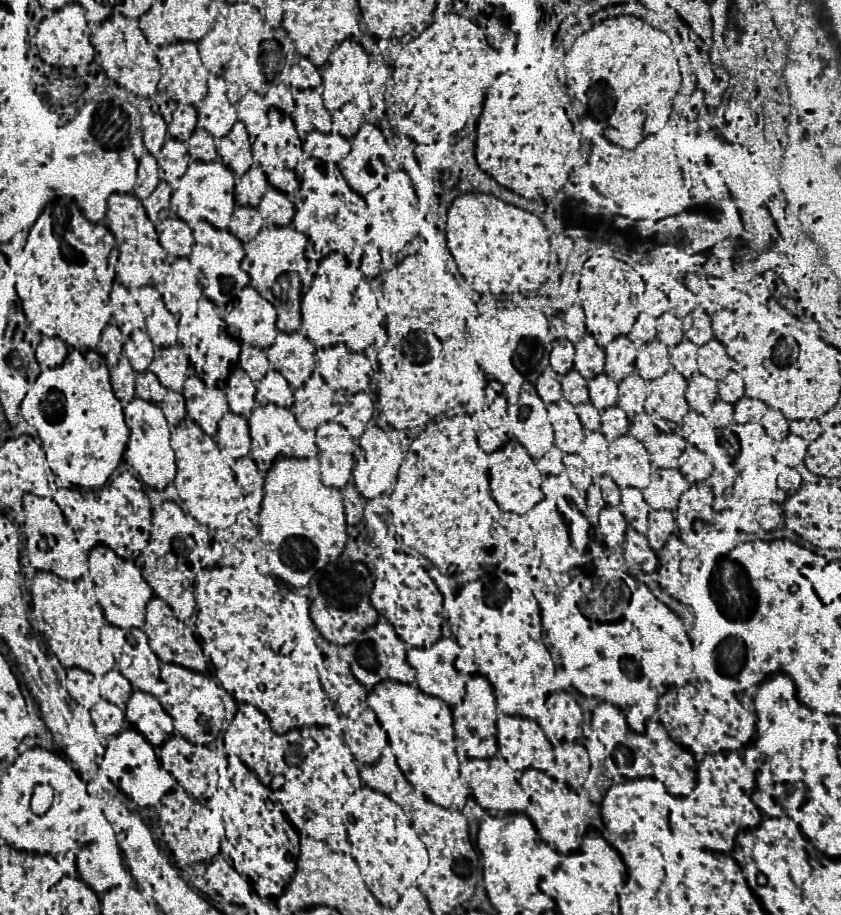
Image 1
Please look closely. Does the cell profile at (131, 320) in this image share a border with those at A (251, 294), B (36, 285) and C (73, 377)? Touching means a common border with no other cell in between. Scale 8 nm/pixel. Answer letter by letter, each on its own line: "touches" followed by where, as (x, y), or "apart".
A: apart
B: touches (110, 302)
C: apart

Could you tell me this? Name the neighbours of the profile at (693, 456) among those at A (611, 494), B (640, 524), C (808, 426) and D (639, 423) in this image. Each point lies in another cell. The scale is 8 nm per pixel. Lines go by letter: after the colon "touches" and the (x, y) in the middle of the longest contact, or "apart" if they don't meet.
A: apart
B: apart
C: apart
D: apart

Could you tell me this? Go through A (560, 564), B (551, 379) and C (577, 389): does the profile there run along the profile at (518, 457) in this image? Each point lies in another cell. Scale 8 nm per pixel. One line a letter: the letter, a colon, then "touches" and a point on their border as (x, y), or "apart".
A: touches (535, 503)
B: apart
C: apart

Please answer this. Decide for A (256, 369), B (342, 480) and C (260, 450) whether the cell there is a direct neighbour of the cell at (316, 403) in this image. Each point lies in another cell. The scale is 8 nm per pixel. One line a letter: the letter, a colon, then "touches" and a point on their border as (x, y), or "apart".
A: apart
B: touches (324, 423)
C: touches (299, 423)

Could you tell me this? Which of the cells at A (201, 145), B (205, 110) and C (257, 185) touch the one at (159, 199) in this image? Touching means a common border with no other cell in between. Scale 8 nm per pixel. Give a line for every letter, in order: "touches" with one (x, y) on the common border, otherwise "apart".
A: apart
B: apart
C: apart

